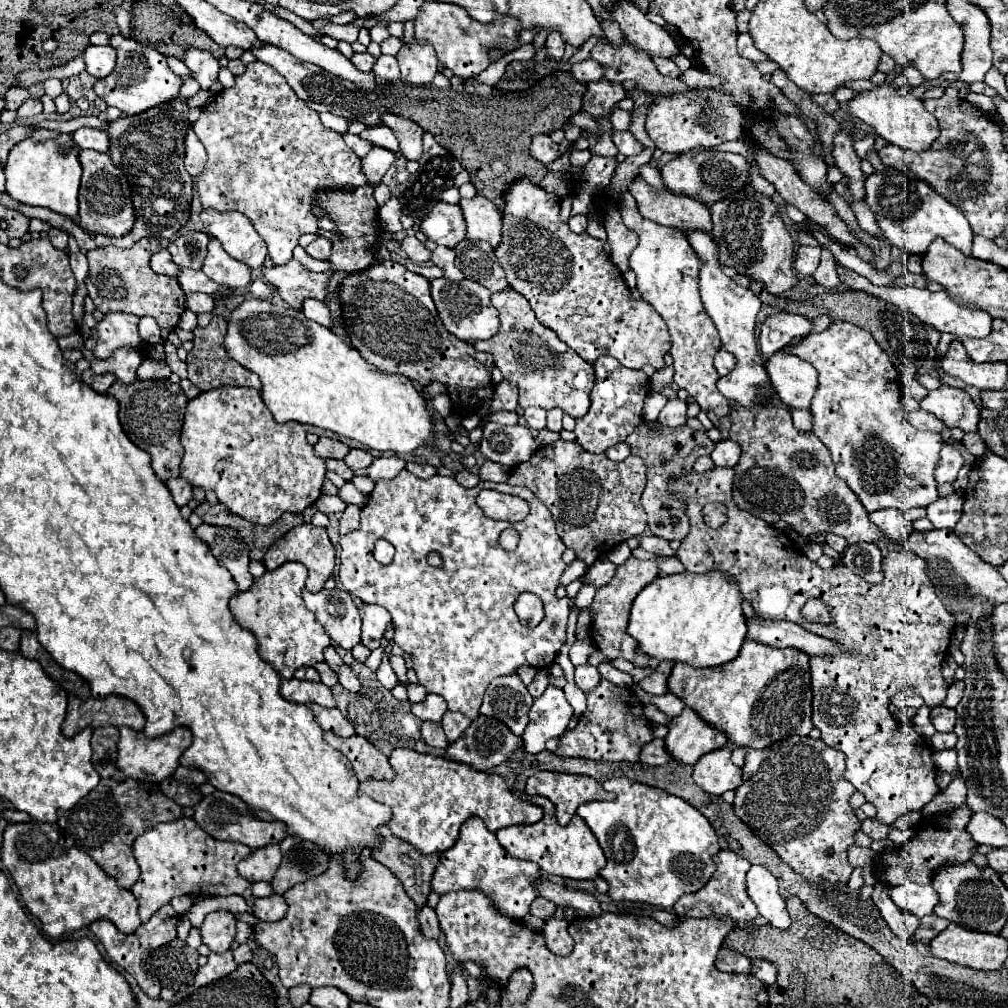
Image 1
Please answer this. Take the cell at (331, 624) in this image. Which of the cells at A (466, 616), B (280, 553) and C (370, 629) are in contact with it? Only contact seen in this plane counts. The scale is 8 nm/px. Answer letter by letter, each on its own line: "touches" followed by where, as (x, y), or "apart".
A: touches (348, 592)
B: touches (312, 591)
C: touches (361, 623)

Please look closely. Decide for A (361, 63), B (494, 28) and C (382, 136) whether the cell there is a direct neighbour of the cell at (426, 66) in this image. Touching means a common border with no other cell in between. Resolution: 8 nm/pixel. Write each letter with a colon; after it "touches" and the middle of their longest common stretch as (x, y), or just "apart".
A: apart
B: touches (431, 47)
C: apart

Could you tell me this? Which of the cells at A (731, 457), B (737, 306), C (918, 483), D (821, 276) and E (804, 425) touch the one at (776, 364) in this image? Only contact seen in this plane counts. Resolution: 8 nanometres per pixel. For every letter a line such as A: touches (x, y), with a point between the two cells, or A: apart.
A: apart
B: touches (769, 377)
C: touches (812, 366)
D: apart
E: touches (800, 408)

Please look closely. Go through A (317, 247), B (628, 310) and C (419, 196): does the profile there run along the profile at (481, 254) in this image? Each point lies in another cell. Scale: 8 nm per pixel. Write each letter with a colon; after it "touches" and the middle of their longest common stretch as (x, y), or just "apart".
A: apart
B: touches (502, 268)
C: apart

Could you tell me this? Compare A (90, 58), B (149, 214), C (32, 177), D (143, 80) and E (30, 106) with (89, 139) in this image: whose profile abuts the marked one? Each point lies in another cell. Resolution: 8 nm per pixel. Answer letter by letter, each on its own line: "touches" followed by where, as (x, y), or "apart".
A: apart
B: touches (109, 140)
C: touches (75, 142)
D: apart
E: apart

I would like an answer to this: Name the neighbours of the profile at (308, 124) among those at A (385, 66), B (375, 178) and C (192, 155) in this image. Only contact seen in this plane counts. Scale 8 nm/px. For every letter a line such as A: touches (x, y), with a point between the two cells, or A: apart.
A: apart
B: touches (362, 171)
C: touches (204, 150)

